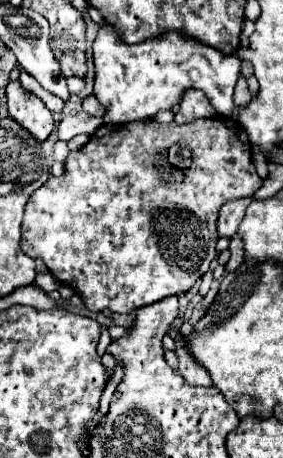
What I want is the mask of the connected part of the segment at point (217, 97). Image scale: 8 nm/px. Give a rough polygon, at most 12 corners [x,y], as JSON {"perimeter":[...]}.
{"perimeter":[[167,31],[93,43],[105,123],[151,119],[189,89],[233,111],[241,59]]}

